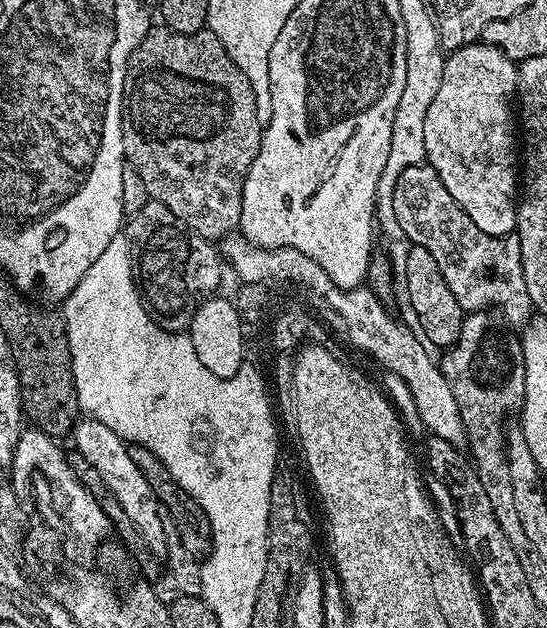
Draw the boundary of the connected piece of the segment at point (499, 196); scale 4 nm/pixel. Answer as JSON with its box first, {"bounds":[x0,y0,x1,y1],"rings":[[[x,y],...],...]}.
{"bounds":[425,45,518,237],"rings":[[[469,45],[462,46],[461,49],[453,49],[445,56],[442,67],[442,83],[438,83],[438,95],[434,95],[434,103],[430,103],[430,111],[426,111],[425,118],[425,142],[426,161],[442,179],[446,191],[454,195],[454,199],[470,215],[470,219],[486,235],[495,237],[509,236],[516,227],[516,207],[518,204],[518,149],[516,153],[516,133],[518,137],[518,125],[514,120],[514,94],[517,92],[516,85],[488,85],[488,47],[487,49],[471,49]]]}

